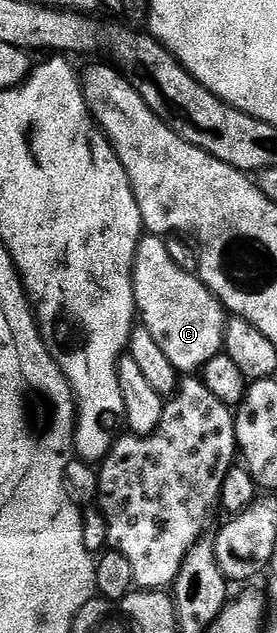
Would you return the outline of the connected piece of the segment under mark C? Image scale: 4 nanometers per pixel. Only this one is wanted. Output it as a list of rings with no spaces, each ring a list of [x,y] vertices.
[[[141,236],[140,246],[136,248],[136,264],[132,267],[132,286],[136,296],[136,313],[139,320],[154,335],[154,343],[162,347],[166,359],[174,363],[177,374],[192,375],[203,370],[204,365],[222,352],[224,347],[224,327],[226,310],[224,304],[212,294],[195,272],[187,273],[178,262],[172,258],[163,236]]]

